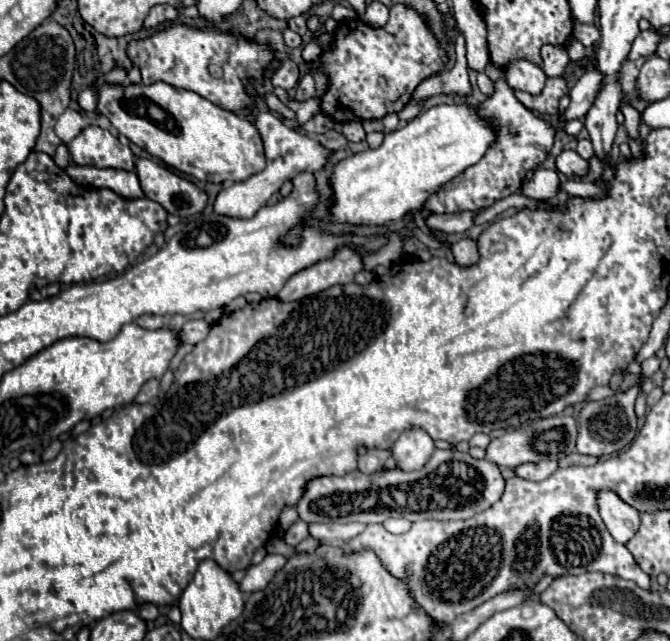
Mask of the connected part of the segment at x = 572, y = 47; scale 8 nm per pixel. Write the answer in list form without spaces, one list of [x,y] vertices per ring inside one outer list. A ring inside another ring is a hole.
[[[572,35],[572,39],[568,39],[568,43],[566,43],[566,51],[568,51],[568,55],[570,55],[572,61],[584,59],[584,45],[582,45],[574,35]]]

